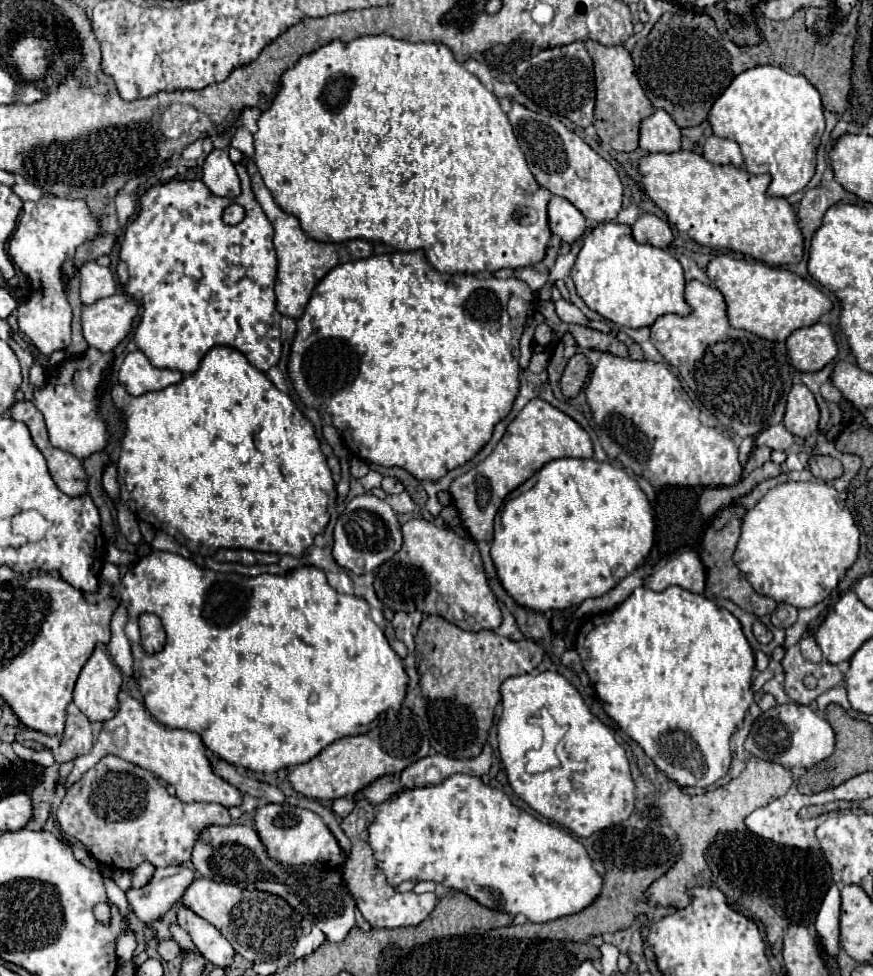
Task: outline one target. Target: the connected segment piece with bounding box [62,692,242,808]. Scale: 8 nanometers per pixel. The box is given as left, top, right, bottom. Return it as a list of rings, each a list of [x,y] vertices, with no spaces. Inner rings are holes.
[[[120,692],[118,694],[118,702],[120,702],[120,710],[118,714],[104,722],[104,728],[98,736],[98,742],[94,744],[90,754],[84,754],[80,758],[74,760],[74,770],[70,772],[70,776],[66,780],[62,780],[64,788],[70,788],[88,768],[92,768],[102,756],[106,754],[116,754],[128,762],[134,762],[142,768],[148,768],[156,778],[172,784],[176,788],[176,798],[192,804],[192,802],[216,802],[222,804],[224,808],[232,808],[232,806],[240,806],[242,804],[242,794],[230,786],[228,782],[224,782],[220,776],[216,776],[212,772],[210,760],[202,750],[202,740],[200,736],[196,736],[190,730],[176,730],[176,728],[168,728],[164,724],[160,724],[146,708],[144,704],[140,704],[138,700],[134,700],[130,694]],[[124,726],[126,728],[126,744],[122,748],[118,748],[112,740],[112,734],[116,728]]]

